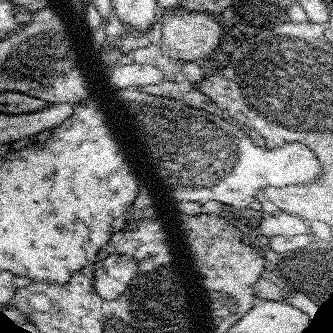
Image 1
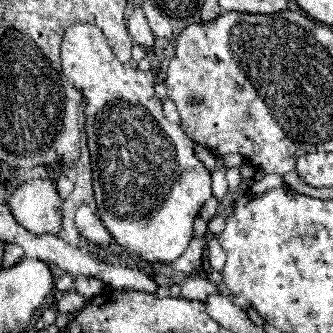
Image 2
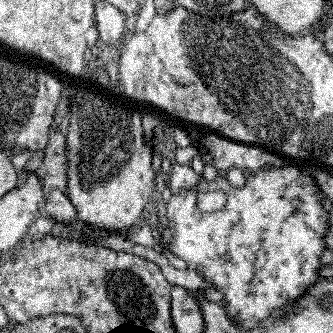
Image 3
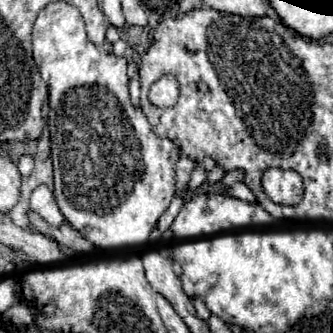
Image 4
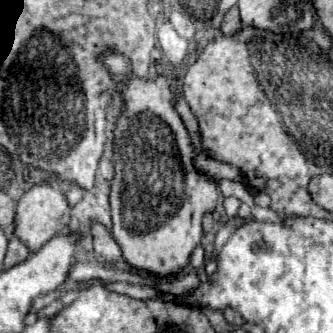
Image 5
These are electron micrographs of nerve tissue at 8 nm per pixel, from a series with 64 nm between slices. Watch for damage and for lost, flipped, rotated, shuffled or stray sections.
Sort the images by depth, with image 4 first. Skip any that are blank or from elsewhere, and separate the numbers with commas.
4, 2, 1, 5, 3

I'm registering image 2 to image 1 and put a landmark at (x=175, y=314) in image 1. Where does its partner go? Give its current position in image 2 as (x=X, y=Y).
(x=325, y=104)

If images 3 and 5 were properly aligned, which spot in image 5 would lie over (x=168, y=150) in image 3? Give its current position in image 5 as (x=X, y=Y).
(x=218, y=203)

